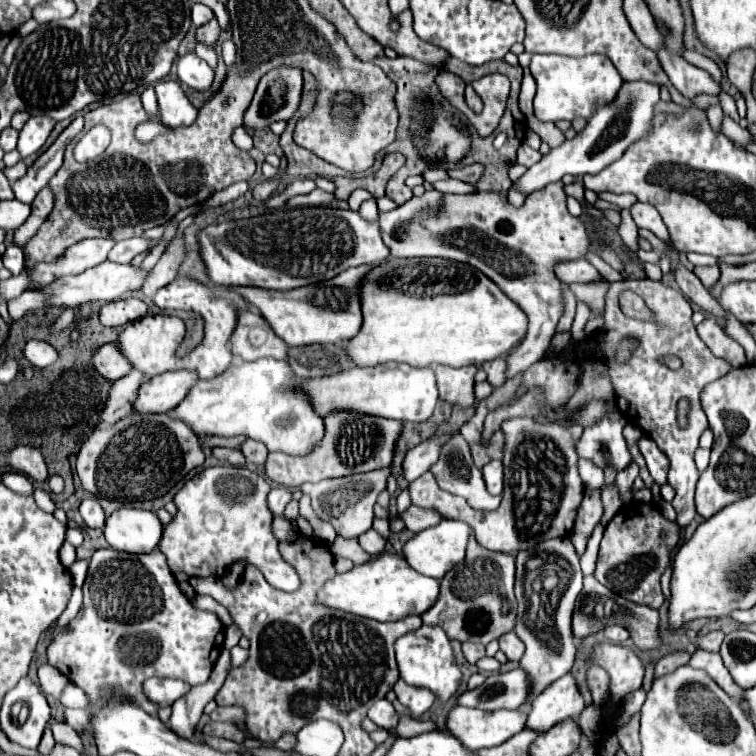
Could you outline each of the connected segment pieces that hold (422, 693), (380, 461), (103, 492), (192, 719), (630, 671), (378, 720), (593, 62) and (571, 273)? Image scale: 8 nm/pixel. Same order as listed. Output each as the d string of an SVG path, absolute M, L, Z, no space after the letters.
M402 678L394 684L392 690L396 693L397 699L410 708L410 714L414 718L422 716L432 704L434 704L434 696L430 696L430 692L426 692L426 688L410 688Z
M338 410L324 418L326 432L316 446L304 456L292 456L286 452L270 452L266 460L266 476L286 488L298 488L304 482L320 482L326 478L342 478L358 472L370 472L386 468L394 460L398 438L402 436L404 422L376 418L352 410Z
M138 412L106 428L96 428L78 452L76 470L84 490L98 498L130 504L164 496L182 482L190 470L202 464L204 452L190 426L168 414Z
M224 650L222 656L214 664L214 672L210 674L210 680L206 684L200 684L198 688L190 690L190 696L182 696L172 704L172 718L170 724L172 732L184 740L192 740L196 732L196 724L200 722L204 714L204 706L216 696L216 692L222 688L230 668L230 652Z
M602 642L594 648L594 662L610 674L610 698L618 706L624 696L642 686L644 666L634 650Z
M384 698L378 700L370 710L368 710L368 718L374 720L374 724L378 724L380 728L394 728L398 724L398 712L394 710L394 706Z
M534 54L530 72L536 80L536 96L533 100L534 116L542 122L548 120L574 120L578 116L588 118L594 104L612 100L618 92L622 78L608 56L592 54L582 58L556 56L556 54Z
M586 260L576 264L558 264L558 276L566 284L592 284L600 282L600 272Z

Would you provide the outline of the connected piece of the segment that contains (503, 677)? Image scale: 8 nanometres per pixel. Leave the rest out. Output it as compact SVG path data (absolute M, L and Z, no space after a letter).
M516 668L512 672L488 676L480 688L458 696L458 704L480 710L518 710L528 702L530 694L530 676L526 674L526 670Z

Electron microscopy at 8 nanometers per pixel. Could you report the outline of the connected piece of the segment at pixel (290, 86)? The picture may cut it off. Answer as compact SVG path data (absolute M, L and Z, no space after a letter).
M278 68L262 76L254 100L244 112L246 130L264 130L278 120L288 120L302 94L302 70Z

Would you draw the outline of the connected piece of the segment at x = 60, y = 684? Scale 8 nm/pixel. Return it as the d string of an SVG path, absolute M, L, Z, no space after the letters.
M42 664L42 666L38 668L38 678L40 678L42 690L48 692L48 694L52 694L54 698L60 696L62 688L64 688L66 682L68 682L68 678L66 678L64 674L60 674L60 672L58 672L54 666L50 666L50 664Z

